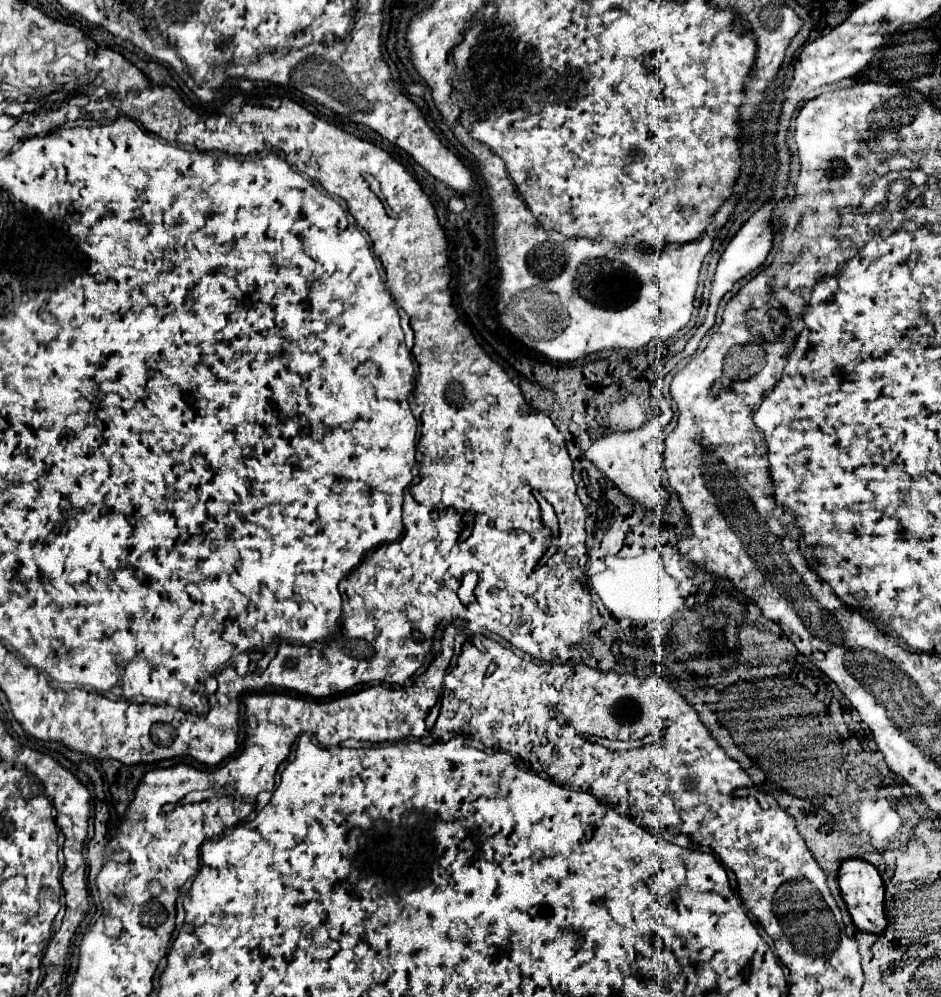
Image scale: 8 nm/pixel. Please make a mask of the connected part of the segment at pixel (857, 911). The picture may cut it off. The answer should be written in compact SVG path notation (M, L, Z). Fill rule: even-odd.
M845 860L839 868L839 888L855 926L861 932L871 932L877 936L885 934L887 924L889 924L887 914L885 914L885 884L877 868L865 860Z

